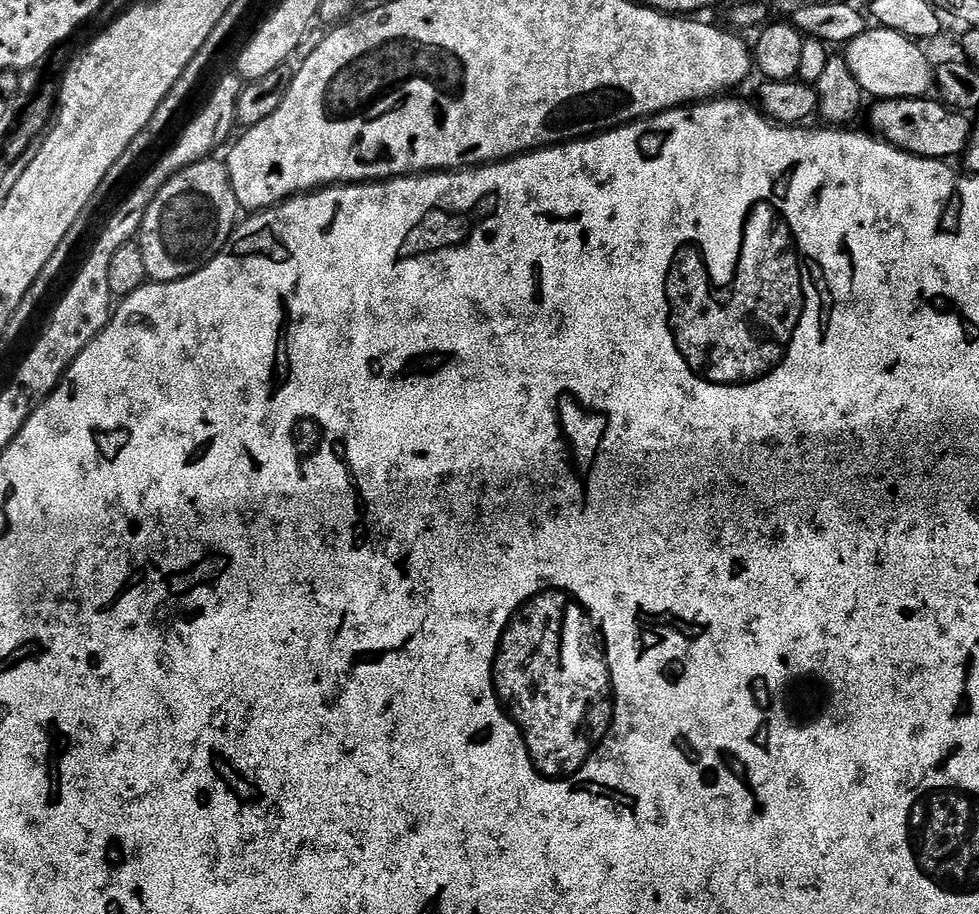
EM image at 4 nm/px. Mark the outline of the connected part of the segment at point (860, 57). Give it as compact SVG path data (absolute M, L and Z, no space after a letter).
M868 26L846 45L842 55L850 66L850 74L854 74L858 86L869 97L876 100L927 97L934 88L934 64L919 47L923 48L911 36L889 28Z

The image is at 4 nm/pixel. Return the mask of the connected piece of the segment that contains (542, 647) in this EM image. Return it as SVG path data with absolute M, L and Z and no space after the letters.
M544 584L544 588L536 588L536 592L528 592L512 612L508 612L508 620L504 620L504 628L500 628L500 636L496 636L496 652L492 652L492 664L488 664L488 684L492 684L492 700L496 700L496 708L500 708L500 716L508 720L508 736L520 736L520 744L524 744L524 756L532 764L544 763L544 784L576 784L576 776L596 760L596 752L608 744L608 736L612 736L612 728L616 728L616 708L620 708L620 692L616 692L616 672L612 672L612 652L608 652L608 636L604 636L604 624L592 616L592 608L572 592L572 588L560 588L560 584Z

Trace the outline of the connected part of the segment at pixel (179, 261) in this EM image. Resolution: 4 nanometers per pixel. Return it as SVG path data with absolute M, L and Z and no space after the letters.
M216 159L194 162L186 170L179 171L174 178L166 182L147 207L136 243L142 250L146 274L151 283L180 281L188 277L197 272L203 264L225 251L226 245L231 241L232 231L237 226L242 209L234 194L234 186L230 182L227 163L223 159Z

